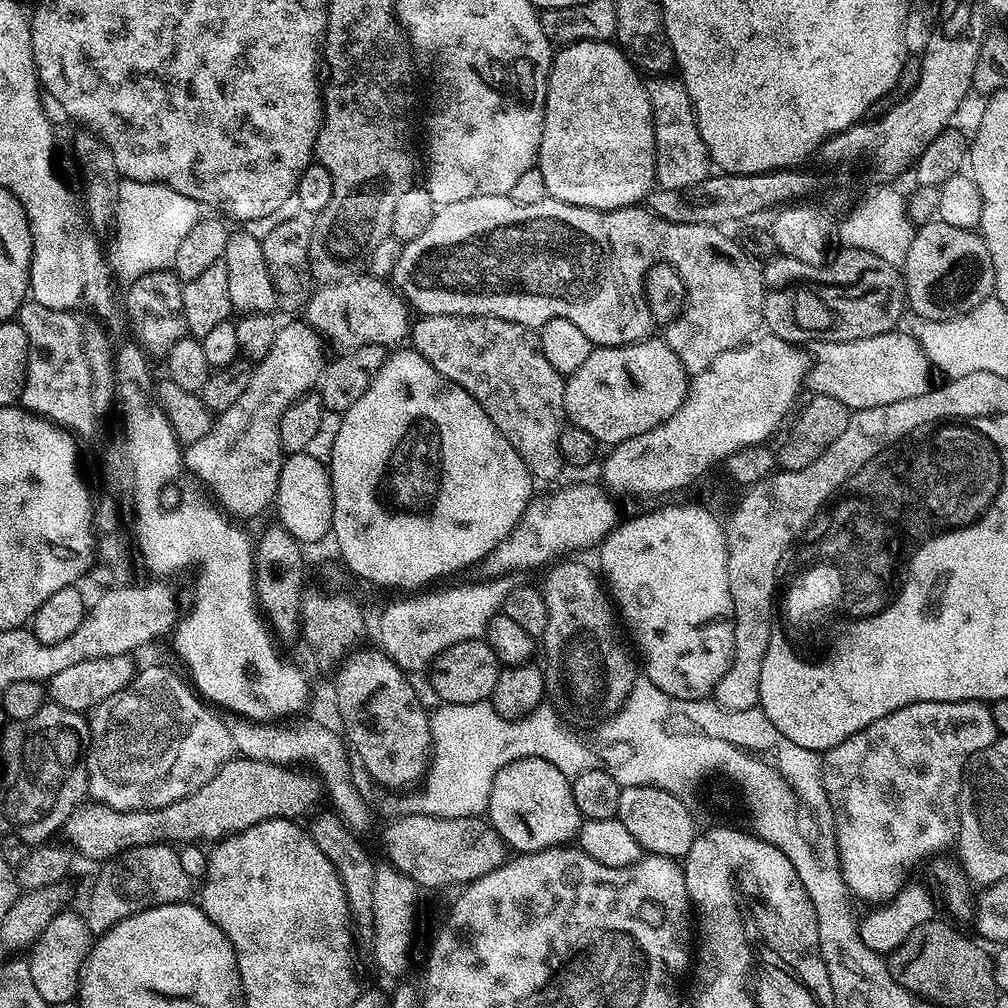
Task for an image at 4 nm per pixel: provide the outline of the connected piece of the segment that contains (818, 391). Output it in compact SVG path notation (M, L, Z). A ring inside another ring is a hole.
M900 331L841 344L813 343L810 348L812 361L806 377L807 391L826 398L838 398L838 402L850 410L886 406L890 402L902 402L902 398L918 398L918 394L926 394L934 384L934 368L915 335L908 333L907 336Z

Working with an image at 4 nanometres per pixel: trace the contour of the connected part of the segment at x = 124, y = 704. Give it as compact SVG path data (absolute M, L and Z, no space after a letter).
M141 667L136 675L132 677L132 681L122 690L118 690L118 694L110 694L110 698L106 698L106 702L96 705L90 716L90 739L86 744L86 767L88 769L87 795L95 803L105 804L114 810L122 810L123 812L133 812L134 810L142 810L143 808L161 808L167 804L178 802L182 798L194 794L194 790L206 786L206 782L210 782L210 778L214 778L218 774L220 767L227 760L233 759L234 749L227 723L223 719L220 721L211 712L213 709L187 683L185 684L168 668Z

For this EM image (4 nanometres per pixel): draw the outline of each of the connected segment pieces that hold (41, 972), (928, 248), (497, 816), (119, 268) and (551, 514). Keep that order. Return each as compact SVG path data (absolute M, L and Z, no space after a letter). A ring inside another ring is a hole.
M65 910L55 916L42 930L27 957L30 966L30 978L34 978L34 986L38 994L49 1006L58 1006L62 1002L76 1000L80 991L80 973L84 970L84 962L88 959L88 952L92 949L94 937L88 929L88 924L79 911Z
M939 218L913 231L902 275L907 307L913 308L921 321L949 320L966 314L996 291L994 266L983 236L971 228L946 226Z
M527 756L510 762L494 774L494 786L490 786L486 819L494 830L498 830L498 834L504 839L509 849L516 854L567 845L577 839L582 823L580 811L574 803L570 777L562 774L558 766L550 766L550 762L537 756Z
M121 179L114 209L116 241L112 253L109 251L106 256L111 275L131 282L142 278L142 274L171 269L179 243L201 219L202 206L194 198L186 198L186 194L178 194L178 190L165 184Z
M573 483L573 488L564 488L556 492L552 497L544 496L533 499L528 509L522 514L522 518L514 526L514 530L496 547L489 556L484 557L482 569L485 577L504 578L507 572L516 572L519 568L540 568L551 565L557 558L565 554L580 554L583 548L595 549L603 541L604 537L617 527L616 504L613 497L599 483Z

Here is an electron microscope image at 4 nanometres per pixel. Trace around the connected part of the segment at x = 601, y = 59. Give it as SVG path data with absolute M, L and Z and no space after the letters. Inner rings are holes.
M579 40L573 44L563 45L552 57L552 69L548 75L548 93L544 103L544 121L538 166L542 170L542 179L546 181L546 190L553 200L561 200L574 206L593 208L609 212L619 208L630 208L647 201L648 193L656 184L656 147L654 146L654 122L650 110L650 98L645 81L640 81L641 73L635 63L626 55L623 48L607 40Z

